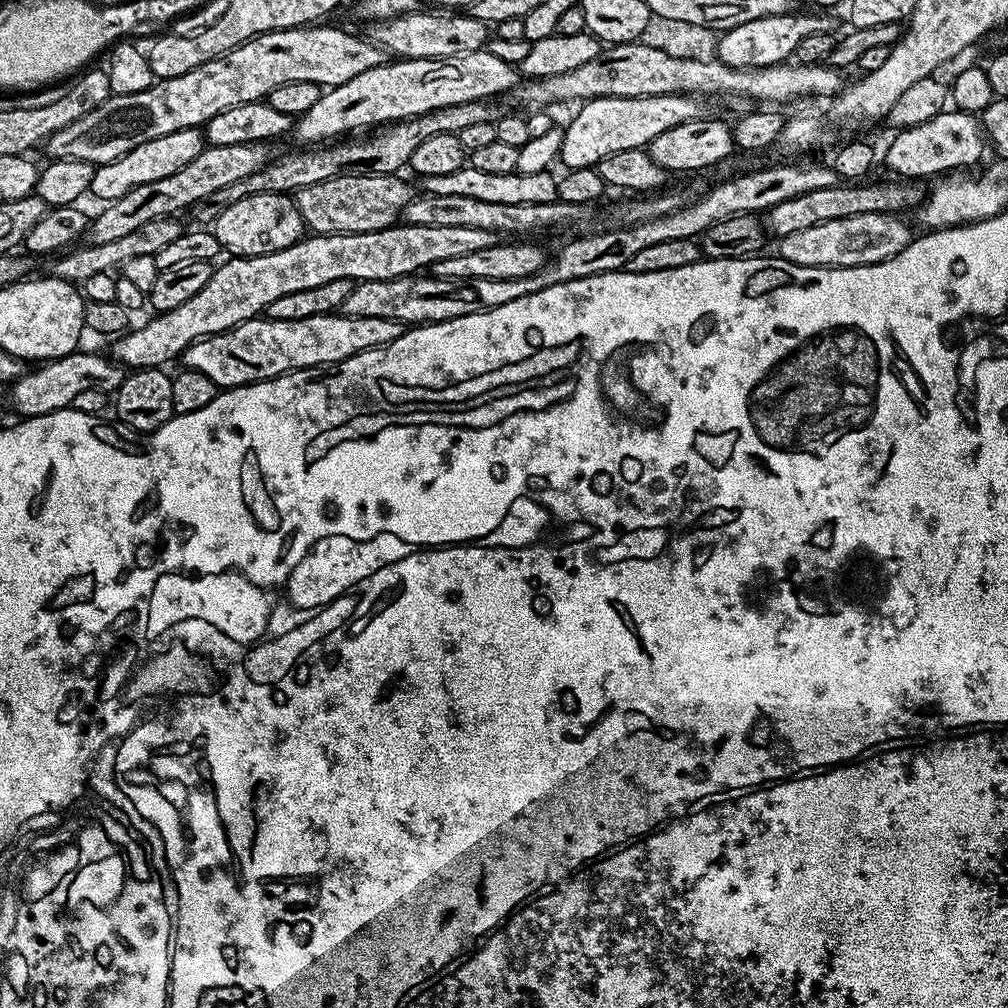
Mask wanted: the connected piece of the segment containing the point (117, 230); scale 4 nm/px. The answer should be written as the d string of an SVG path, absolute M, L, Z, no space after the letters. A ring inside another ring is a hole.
M239 144L238 146L205 146L198 158L186 162L182 170L170 174L167 178L158 178L158 182L145 182L142 186L134 186L130 194L122 194L122 198L105 203L104 208L95 217L91 217L86 229L87 243L102 246L106 242L115 242L125 234L138 230L145 222L159 216L176 216L180 211L191 209L198 198L208 197L213 190L222 190L222 186L230 186L234 182L242 182L269 163L269 145Z

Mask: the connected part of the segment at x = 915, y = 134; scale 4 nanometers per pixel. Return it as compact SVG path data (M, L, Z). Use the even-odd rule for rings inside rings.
M945 110L938 113L930 122L922 122L918 126L901 128L895 133L896 136L888 144L888 149L883 149L882 160L888 163L889 173L900 178L920 178L916 176L932 176L939 178L945 174L955 173L957 170L968 170L971 164L976 164L984 156L986 149L986 137L981 121L971 112L957 112Z

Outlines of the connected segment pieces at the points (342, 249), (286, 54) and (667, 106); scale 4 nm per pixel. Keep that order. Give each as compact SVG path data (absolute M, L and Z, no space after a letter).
M407 222L373 232L340 232L337 236L308 234L294 246L286 246L286 250L274 254L228 258L225 264L217 263L210 282L190 302L153 315L149 324L133 327L115 337L111 341L110 356L128 370L168 366L175 356L176 359L183 357L195 340L228 332L247 320L257 319L270 302L278 302L285 294L298 294L298 290L317 288L338 278L359 282L420 274L438 262L446 262L446 258L474 254L474 250L486 250L486 246L494 246L501 240L501 233L478 230L475 226L418 226Z
M320 26L263 32L261 36L256 36L234 50L198 66L198 70L190 70L190 74L178 74L178 78L169 80L156 80L146 90L138 90L138 94L111 95L106 102L102 102L102 106L94 106L94 110L82 114L78 122L70 122L70 126L62 126L62 130L48 137L42 145L43 151L48 151L47 155L53 160L77 160L90 162L93 166L109 164L122 158L122 154L130 154L130 150L134 150L134 146L142 146L142 142L162 138L162 134L174 134L178 130L200 128L210 118L214 118L214 114L222 114L222 110L230 106L265 99L278 86L286 86L286 82L314 82L330 89L342 82L350 82L350 78L358 78L358 74L385 63L385 49L371 39L363 40L360 36L351 36L340 28L316 27Z
M677 94L642 98L607 96L581 103L576 117L568 125L563 125L559 163L564 163L565 169L596 168L602 158L618 154L618 150L643 148L658 138L658 134L666 134L666 130L682 122L701 119L705 115L704 108L696 100L699 99L692 94Z

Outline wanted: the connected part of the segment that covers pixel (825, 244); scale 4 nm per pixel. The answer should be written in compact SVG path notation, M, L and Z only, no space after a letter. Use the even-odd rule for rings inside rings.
M879 212L878 214L854 214L850 218L833 218L831 222L818 222L807 230L794 230L794 234L779 237L778 255L794 266L807 268L853 268L877 264L894 258L914 239L911 232L896 214Z

